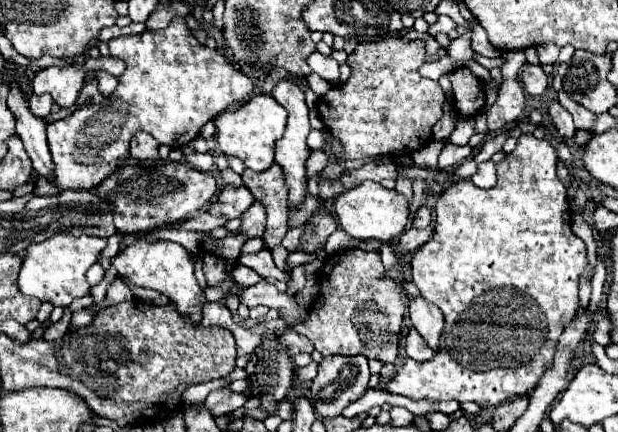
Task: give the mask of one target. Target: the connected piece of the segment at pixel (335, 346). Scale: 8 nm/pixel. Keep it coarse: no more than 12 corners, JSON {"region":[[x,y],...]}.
{"region":[[327,256],[295,324],[321,356],[393,364],[405,304],[381,256]]}

